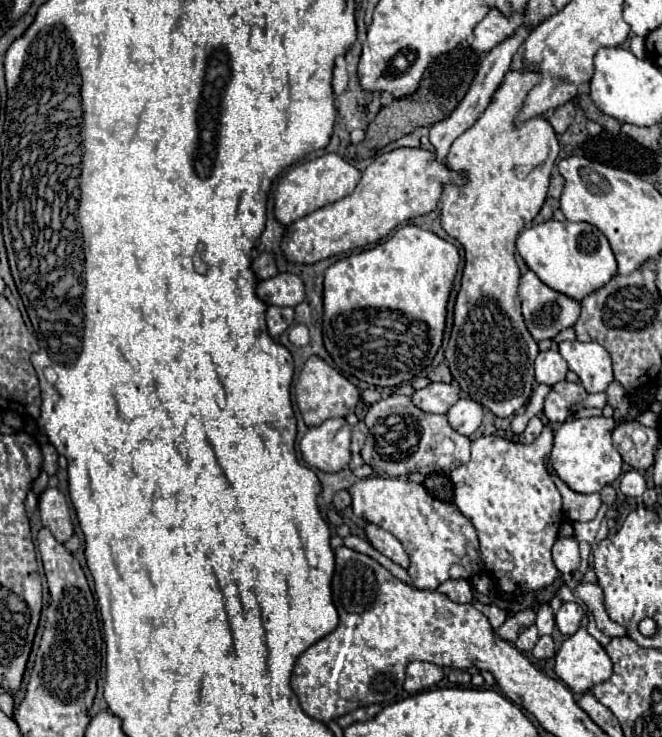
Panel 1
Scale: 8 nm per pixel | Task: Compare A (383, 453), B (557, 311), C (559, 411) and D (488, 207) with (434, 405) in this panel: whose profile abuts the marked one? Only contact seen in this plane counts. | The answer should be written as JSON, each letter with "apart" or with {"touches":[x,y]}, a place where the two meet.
{"A":{"touches":[424,410]},"B":"apart","C":"apart","D":{"touches":[458,387]}}

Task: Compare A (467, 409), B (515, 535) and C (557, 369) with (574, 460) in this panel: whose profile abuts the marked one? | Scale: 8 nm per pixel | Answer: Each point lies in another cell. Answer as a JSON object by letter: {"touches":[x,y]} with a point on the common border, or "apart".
{"A":"apart","B":{"touches":[552,442]},"C":"apart"}

